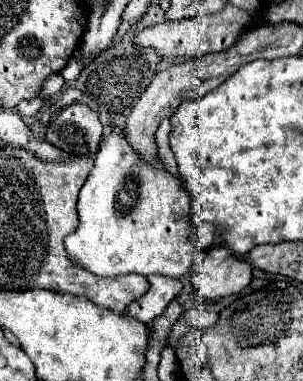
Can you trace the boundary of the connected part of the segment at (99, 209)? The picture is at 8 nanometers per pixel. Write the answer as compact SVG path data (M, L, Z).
M123 129L111 131L101 139L95 167L79 191L79 227L67 235L65 249L75 263L99 277L127 273L181 277L199 257L199 249L191 243L187 191L167 171L161 157L143 161L133 151Z

